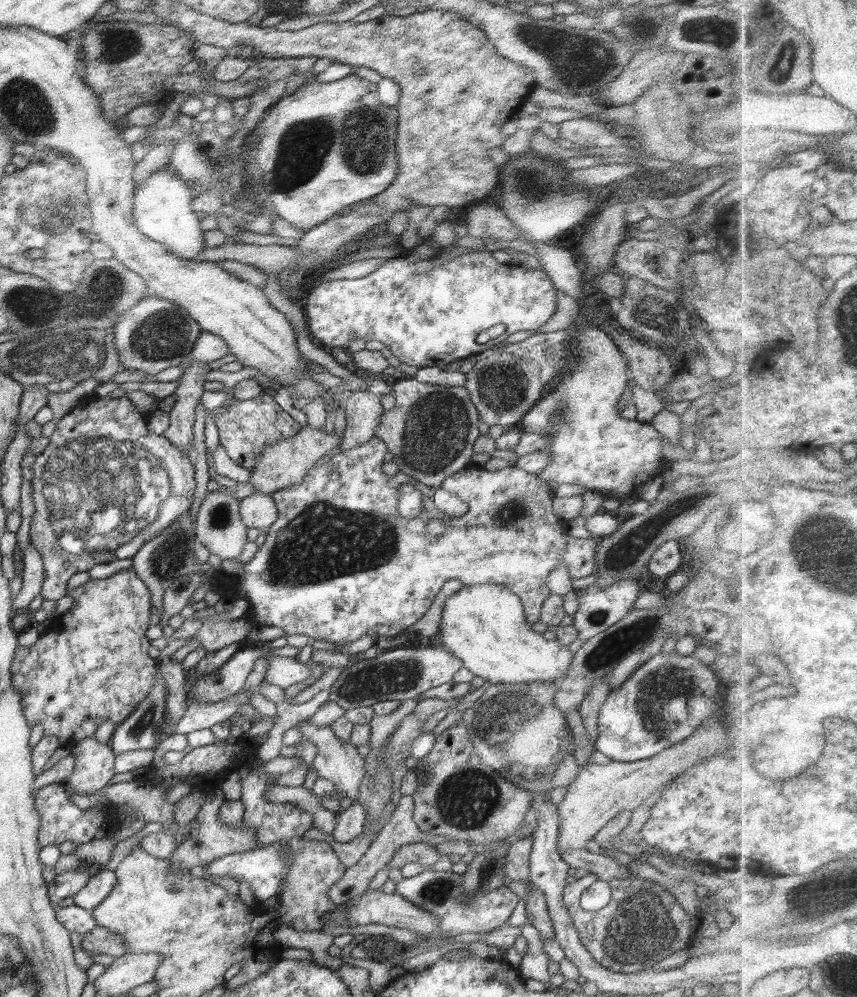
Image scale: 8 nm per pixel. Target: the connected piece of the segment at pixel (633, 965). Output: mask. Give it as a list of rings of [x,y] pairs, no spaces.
[[[586,873],[577,880],[567,883],[562,893],[562,902],[569,912],[572,924],[579,932],[580,942],[590,951],[590,956],[599,965],[611,972],[635,974],[650,967],[654,968],[658,961],[689,946],[690,936],[694,934],[692,915],[684,911],[682,904],[678,903],[678,899],[662,885],[649,884],[646,880],[636,877],[612,879],[609,882],[611,886],[610,902],[596,912],[588,912],[580,906],[580,898],[587,887],[597,879],[596,876]]]

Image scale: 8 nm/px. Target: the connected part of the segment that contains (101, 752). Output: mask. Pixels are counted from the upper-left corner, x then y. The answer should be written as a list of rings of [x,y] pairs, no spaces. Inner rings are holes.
[[[91,737],[70,747],[71,755],[75,757],[75,766],[64,782],[67,789],[88,796],[110,784],[116,774],[116,756],[108,744],[101,744]]]

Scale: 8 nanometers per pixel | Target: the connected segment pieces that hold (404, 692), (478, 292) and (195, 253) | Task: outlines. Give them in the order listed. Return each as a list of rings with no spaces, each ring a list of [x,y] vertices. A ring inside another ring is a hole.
[[[433,645],[427,648],[402,648],[383,650],[374,658],[359,659],[347,666],[334,685],[328,690],[329,701],[338,704],[345,711],[360,707],[372,707],[386,700],[417,699],[421,693],[451,682],[459,673],[463,662],[444,649]]]
[[[484,252],[464,253],[443,264],[434,261],[437,258],[418,260],[404,255],[385,257],[386,262],[365,278],[355,281],[330,280],[314,287],[307,294],[306,302],[306,316],[312,336],[334,351],[348,347],[354,339],[365,342],[376,340],[384,343],[402,363],[418,368],[442,367],[457,360],[467,363],[469,357],[498,346],[520,330],[537,330],[556,312],[557,288],[544,271],[527,270],[515,264],[500,264],[491,254]],[[496,324],[505,324],[506,332],[486,344],[478,344],[478,335]]]
[[[170,165],[156,169],[152,175],[144,177],[133,193],[133,222],[144,236],[166,246],[170,253],[183,260],[199,261],[199,254],[208,248],[203,241],[204,231],[198,213],[191,208],[193,194],[191,187],[181,179],[174,177]]]

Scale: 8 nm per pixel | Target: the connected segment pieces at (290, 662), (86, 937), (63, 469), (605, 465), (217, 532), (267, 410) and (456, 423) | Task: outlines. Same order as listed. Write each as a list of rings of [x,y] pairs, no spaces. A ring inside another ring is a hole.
[[[271,656],[267,661],[268,671],[264,681],[284,690],[311,678],[312,668],[301,663],[297,657]]]
[[[97,926],[94,930],[83,935],[81,946],[90,954],[107,954],[111,957],[122,957],[126,953],[124,937],[110,931],[110,929]]]
[[[123,393],[88,396],[56,422],[48,446],[32,464],[34,492],[30,493],[30,498],[35,509],[29,536],[46,569],[40,592],[44,599],[57,601],[66,596],[68,579],[76,572],[88,572],[96,564],[117,559],[131,559],[148,540],[158,536],[190,509],[197,485],[194,462],[182,453],[182,449],[170,443],[170,439],[148,429],[149,414]]]
[[[585,317],[578,321],[576,330],[580,348],[573,354],[575,366],[562,376],[548,396],[524,414],[520,430],[552,435],[547,447],[552,462],[537,473],[540,479],[555,486],[578,484],[618,500],[635,495],[639,498],[642,484],[662,475],[670,466],[662,459],[663,436],[651,423],[629,421],[619,415],[617,406],[628,384],[628,363],[610,336]]]
[[[230,490],[208,492],[198,510],[194,532],[199,543],[208,548],[211,554],[220,556],[222,560],[237,559],[244,552],[244,546],[248,542],[248,527],[242,522],[240,500]]]
[[[265,392],[252,400],[233,399],[227,409],[224,415],[215,416],[219,442],[230,459],[247,469],[258,464],[262,452],[270,444],[298,434],[303,427],[274,401],[274,397]]]
[[[414,378],[394,383],[393,392],[396,404],[381,415],[373,436],[386,443],[399,471],[438,489],[446,478],[471,463],[475,453],[472,446],[480,436],[478,409],[464,387],[428,384]]]

